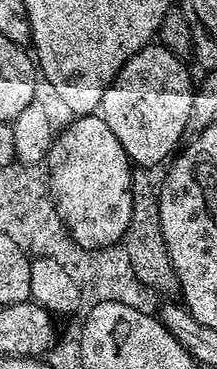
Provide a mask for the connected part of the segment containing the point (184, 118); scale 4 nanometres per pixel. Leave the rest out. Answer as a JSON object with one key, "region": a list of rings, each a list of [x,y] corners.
{"region":[[[152,42],[121,66],[105,90],[105,98],[101,98],[97,109],[98,115],[103,117],[105,126],[113,130],[132,165],[155,170],[162,160],[170,161],[180,147],[195,97],[193,80],[191,84],[191,76],[183,64],[186,63],[162,44]]]}

